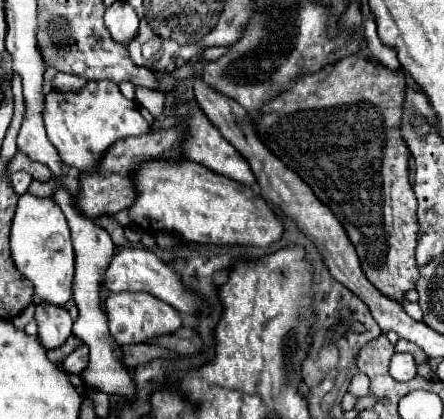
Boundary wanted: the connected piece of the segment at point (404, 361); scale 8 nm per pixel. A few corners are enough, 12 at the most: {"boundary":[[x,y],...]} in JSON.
{"boundary":[[395,353],[389,373],[397,381],[411,381],[417,375],[413,355]]}

